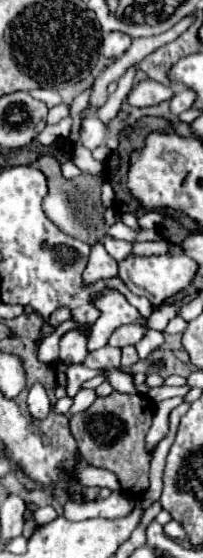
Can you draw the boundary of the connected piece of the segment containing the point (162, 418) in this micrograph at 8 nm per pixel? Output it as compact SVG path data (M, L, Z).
M173 397L173 399L157 403L155 415L153 415L153 425L151 425L151 429L145 437L145 451L147 453L153 453L159 445L159 441L167 435L167 431L169 431L169 413L171 413L173 407L177 407L181 403L183 403L183 397Z

